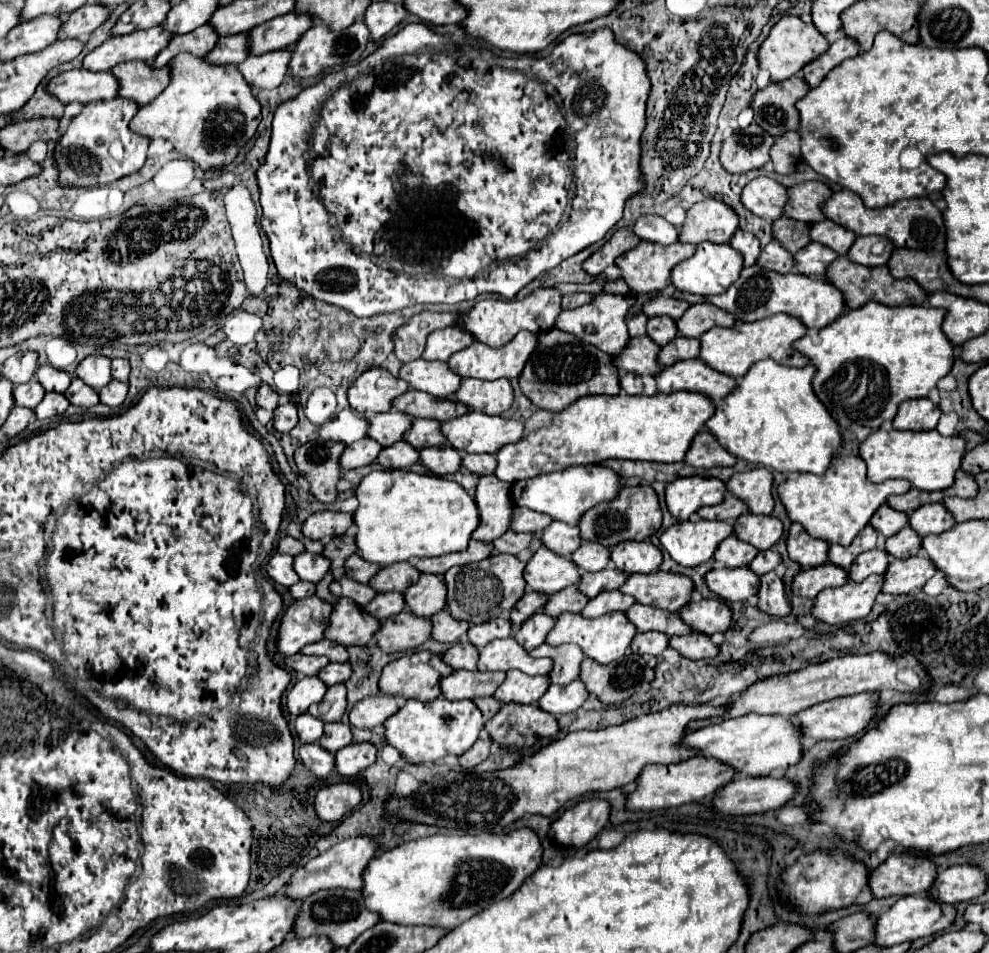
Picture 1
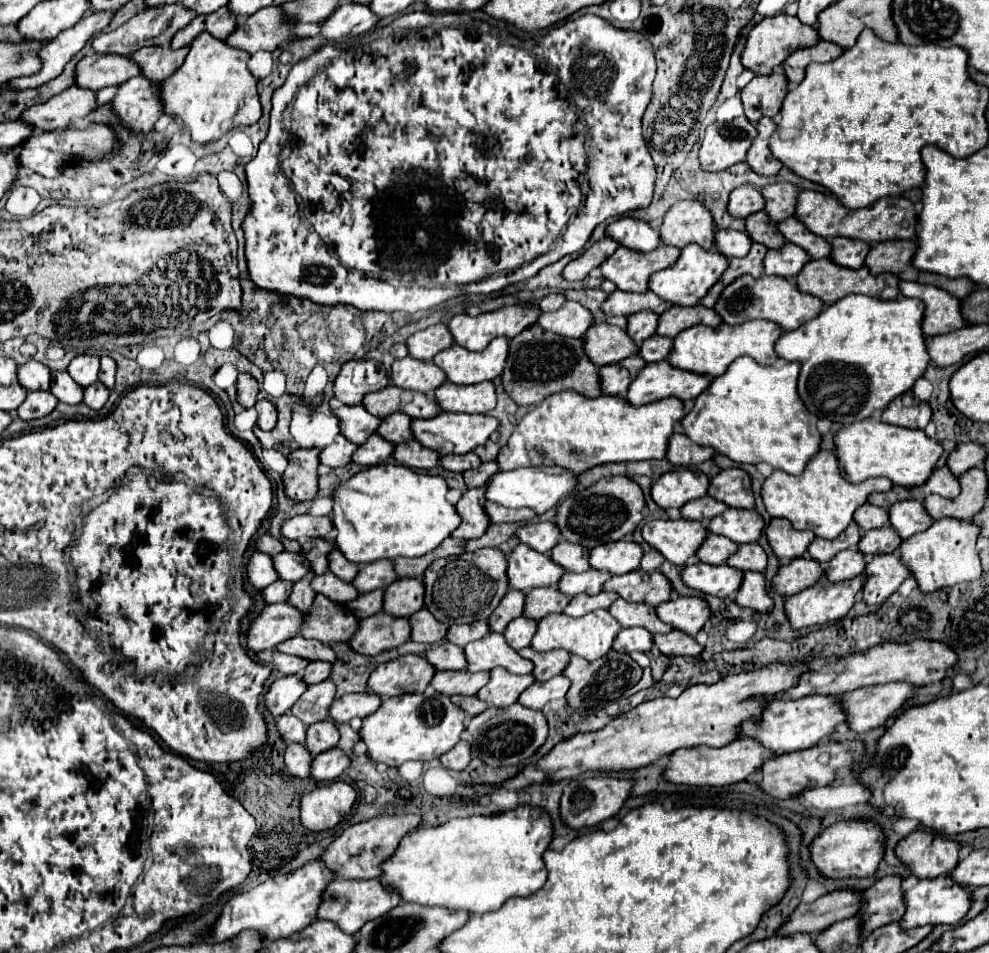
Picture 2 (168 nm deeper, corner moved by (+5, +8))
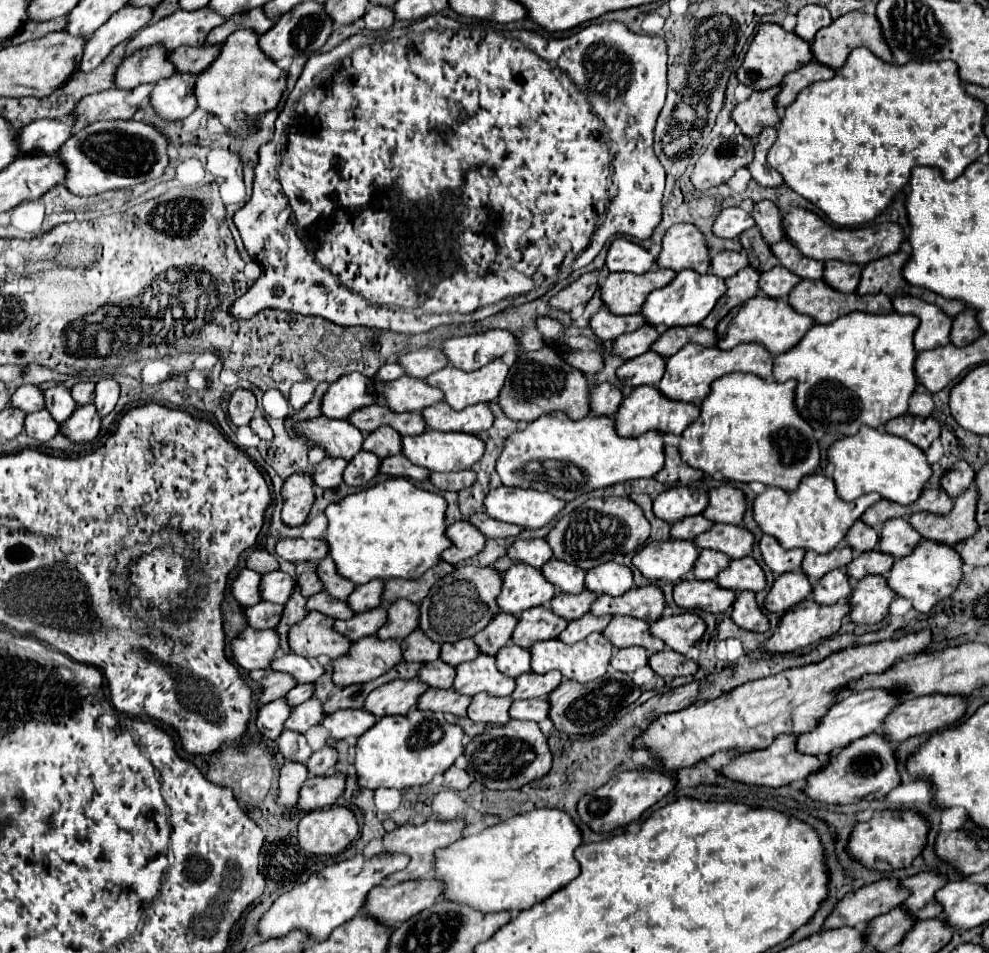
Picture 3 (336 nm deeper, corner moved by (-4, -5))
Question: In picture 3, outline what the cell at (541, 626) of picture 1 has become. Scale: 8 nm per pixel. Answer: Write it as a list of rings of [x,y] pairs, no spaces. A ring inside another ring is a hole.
[[[504,647],[502,651],[498,651],[496,655],[496,667],[500,673],[516,679],[522,673],[530,671],[530,653],[522,647]]]

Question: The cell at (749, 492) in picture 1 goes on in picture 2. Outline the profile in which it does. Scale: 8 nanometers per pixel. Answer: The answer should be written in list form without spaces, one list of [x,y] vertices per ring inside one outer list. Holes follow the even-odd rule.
[[[741,468],[721,470],[709,486],[709,496],[725,502],[731,508],[755,508],[755,496],[751,488],[751,476]]]

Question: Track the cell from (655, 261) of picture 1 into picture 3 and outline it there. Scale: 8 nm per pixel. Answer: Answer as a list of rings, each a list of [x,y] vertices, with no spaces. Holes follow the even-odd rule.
[[[658,269],[646,275],[608,275],[600,287],[600,297],[604,305],[614,315],[634,315],[640,313],[650,291],[666,287],[676,277],[674,271]]]

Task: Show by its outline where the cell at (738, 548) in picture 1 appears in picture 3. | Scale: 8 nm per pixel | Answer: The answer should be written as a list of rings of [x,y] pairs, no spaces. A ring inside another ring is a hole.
[[[702,549],[698,559],[694,561],[694,567],[692,567],[694,579],[698,579],[698,581],[714,579],[714,575],[718,575],[718,571],[722,571],[722,567],[726,567],[728,561],[730,561],[730,557],[718,553],[718,551]]]

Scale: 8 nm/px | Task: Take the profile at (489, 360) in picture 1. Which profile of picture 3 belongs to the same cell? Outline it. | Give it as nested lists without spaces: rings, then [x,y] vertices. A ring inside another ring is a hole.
[[[494,359],[474,373],[458,371],[450,365],[426,377],[426,383],[442,389],[444,401],[454,409],[462,411],[468,405],[490,403],[498,397],[502,383],[508,375],[508,367],[502,359]]]

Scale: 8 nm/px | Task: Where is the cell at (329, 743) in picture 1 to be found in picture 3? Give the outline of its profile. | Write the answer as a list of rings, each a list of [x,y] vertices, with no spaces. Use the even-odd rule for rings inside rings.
[[[322,747],[320,751],[314,751],[312,757],[308,759],[306,767],[310,775],[326,775],[328,769],[332,769],[336,765],[338,759],[338,751],[332,747]]]

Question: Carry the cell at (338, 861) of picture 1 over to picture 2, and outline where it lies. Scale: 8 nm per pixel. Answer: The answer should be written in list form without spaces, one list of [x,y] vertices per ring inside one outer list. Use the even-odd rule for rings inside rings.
[[[397,814],[397,816],[377,816],[367,822],[359,822],[343,830],[319,856],[319,860],[337,876],[347,880],[361,880],[361,878],[377,878],[379,864],[393,854],[399,840],[415,830],[421,824],[421,818],[415,814]]]

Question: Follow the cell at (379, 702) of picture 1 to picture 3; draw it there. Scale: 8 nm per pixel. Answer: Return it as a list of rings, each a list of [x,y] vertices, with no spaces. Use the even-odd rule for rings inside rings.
[[[342,709],[324,717],[322,725],[328,729],[330,737],[340,741],[346,737],[360,737],[376,723],[374,715],[362,709]]]

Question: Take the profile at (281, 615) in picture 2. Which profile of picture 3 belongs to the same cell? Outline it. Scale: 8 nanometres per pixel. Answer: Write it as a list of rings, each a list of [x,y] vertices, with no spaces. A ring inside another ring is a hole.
[[[250,627],[242,629],[236,639],[232,639],[232,659],[240,669],[268,669],[278,649],[276,631],[250,631]]]

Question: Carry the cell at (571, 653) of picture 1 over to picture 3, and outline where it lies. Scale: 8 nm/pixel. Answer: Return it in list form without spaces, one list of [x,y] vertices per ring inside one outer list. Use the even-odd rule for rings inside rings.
[[[552,671],[552,673],[546,673],[546,675],[526,673],[526,675],[520,675],[516,679],[516,689],[510,697],[514,701],[516,699],[546,697],[550,691],[554,691],[554,687],[558,687],[560,681],[562,681],[562,675],[558,675],[558,671]]]

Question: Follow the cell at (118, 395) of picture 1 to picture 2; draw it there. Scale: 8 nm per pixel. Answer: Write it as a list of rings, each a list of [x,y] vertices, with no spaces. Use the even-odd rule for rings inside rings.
[[[95,382],[95,384],[91,384],[91,386],[85,388],[83,402],[87,406],[91,406],[93,410],[99,410],[101,406],[105,406],[107,398],[109,398],[109,388],[105,388],[101,382]]]

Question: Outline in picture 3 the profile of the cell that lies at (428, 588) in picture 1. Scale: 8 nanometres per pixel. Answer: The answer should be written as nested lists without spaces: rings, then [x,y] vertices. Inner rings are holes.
[[[398,599],[388,607],[388,621],[378,629],[378,639],[404,639],[418,627],[418,605]]]

